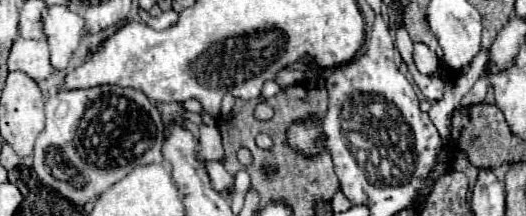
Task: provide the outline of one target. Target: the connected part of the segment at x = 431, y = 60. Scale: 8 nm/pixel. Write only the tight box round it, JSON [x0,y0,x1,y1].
[412,43,438,75]

